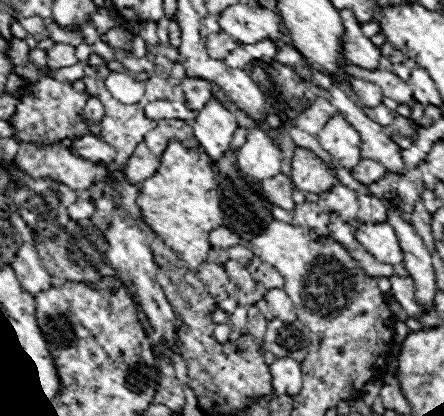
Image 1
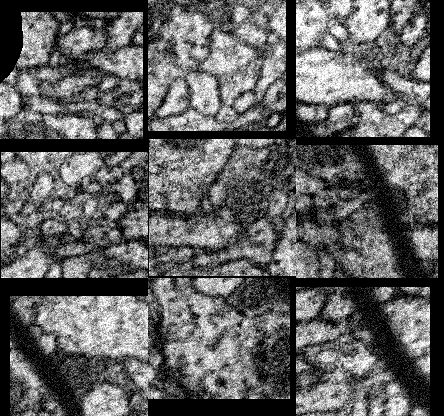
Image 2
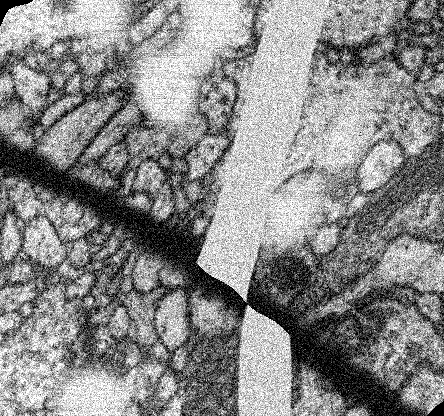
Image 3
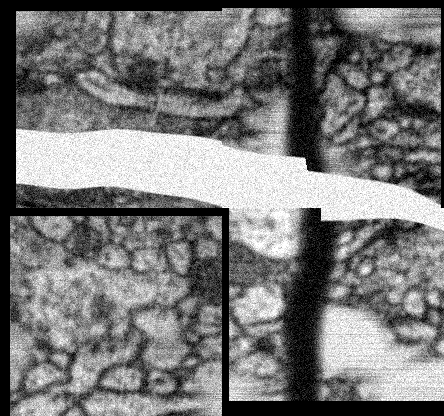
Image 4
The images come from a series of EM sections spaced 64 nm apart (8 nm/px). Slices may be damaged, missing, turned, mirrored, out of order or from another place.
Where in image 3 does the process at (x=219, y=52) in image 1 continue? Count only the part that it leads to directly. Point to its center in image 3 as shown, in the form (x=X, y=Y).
(x=77, y=253)

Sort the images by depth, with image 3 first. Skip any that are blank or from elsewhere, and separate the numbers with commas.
3, 4, 2, 1

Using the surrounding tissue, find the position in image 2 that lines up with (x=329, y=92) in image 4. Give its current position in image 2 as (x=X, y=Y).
(x=222, y=58)

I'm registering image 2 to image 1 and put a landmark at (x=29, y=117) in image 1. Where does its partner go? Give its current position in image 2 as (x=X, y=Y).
(x=233, y=46)

